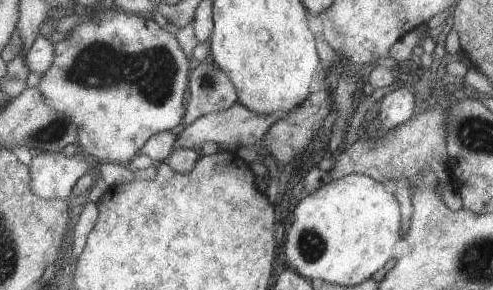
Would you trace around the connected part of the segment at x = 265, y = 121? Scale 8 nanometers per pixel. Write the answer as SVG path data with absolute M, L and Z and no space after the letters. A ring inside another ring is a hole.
M236 101L228 110L224 112L213 112L205 114L197 118L192 124L185 126L182 133L177 136L178 140L175 144L175 150L184 147L192 149L202 142L214 142L222 147L222 150L227 148L236 148L238 150L242 146L249 144L262 143L265 134L270 130L270 127L280 120L277 114L265 115L253 111L240 101Z

